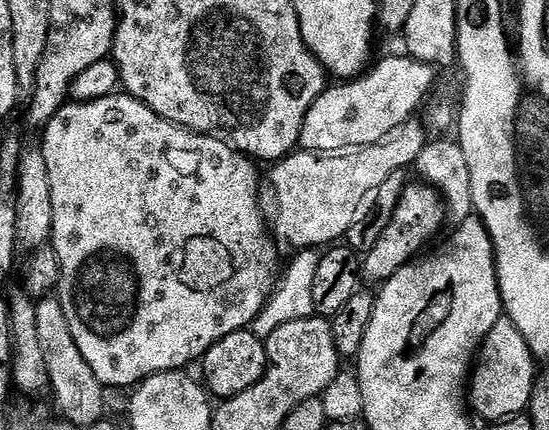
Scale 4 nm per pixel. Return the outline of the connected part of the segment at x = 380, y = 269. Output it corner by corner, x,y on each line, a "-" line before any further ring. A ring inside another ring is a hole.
424,182
407,184
403,194
400,196
395,214
392,215
391,222
387,224
387,229
383,230
382,237
362,259
362,279
365,282
375,283
375,286
384,283
398,269
410,263
412,258
423,250
421,248
425,247
427,242
440,232
446,222
447,209
445,201
437,189

